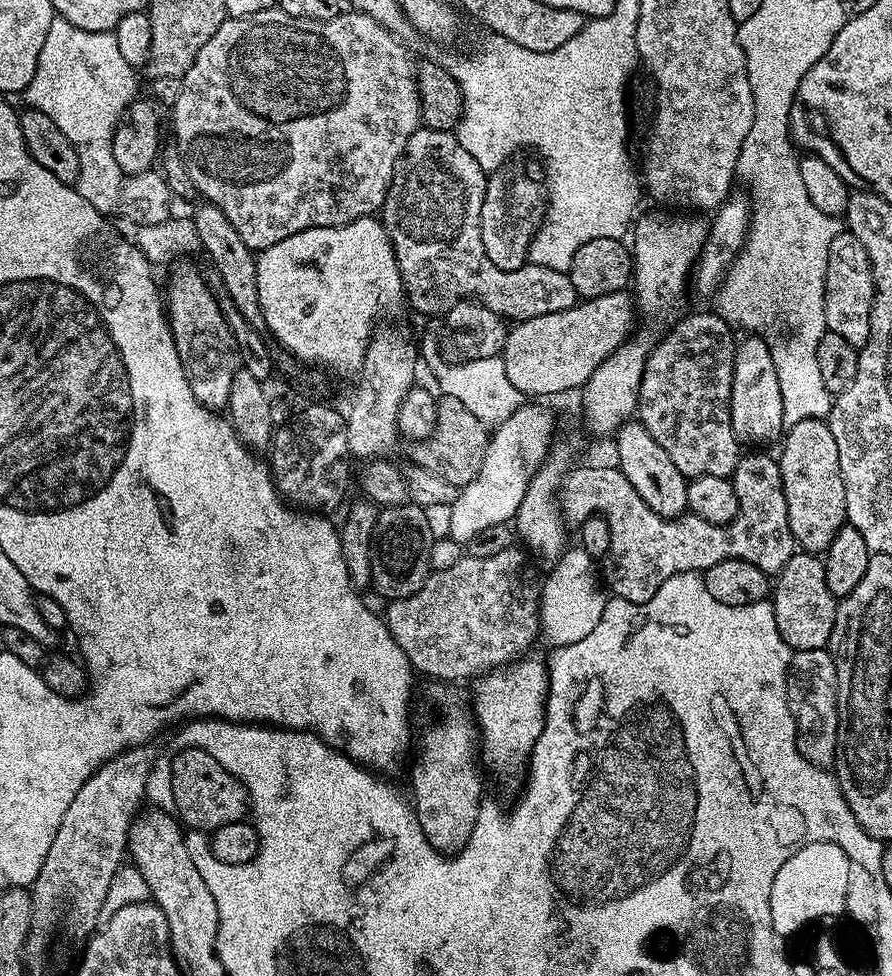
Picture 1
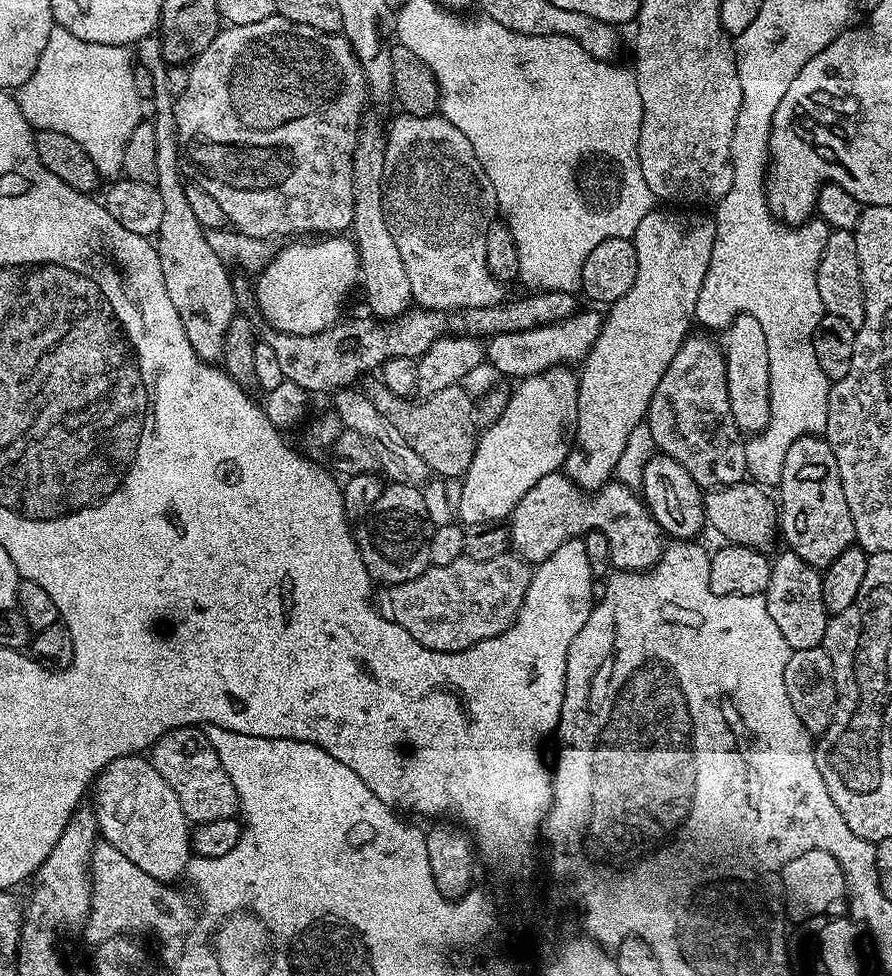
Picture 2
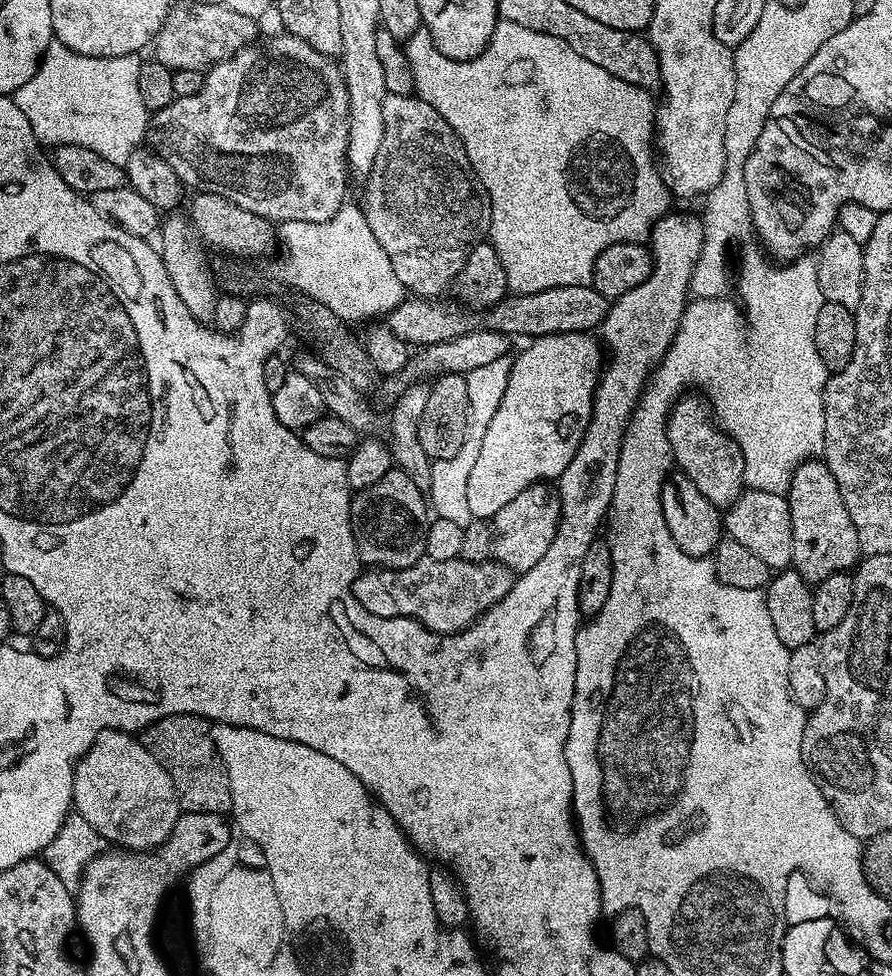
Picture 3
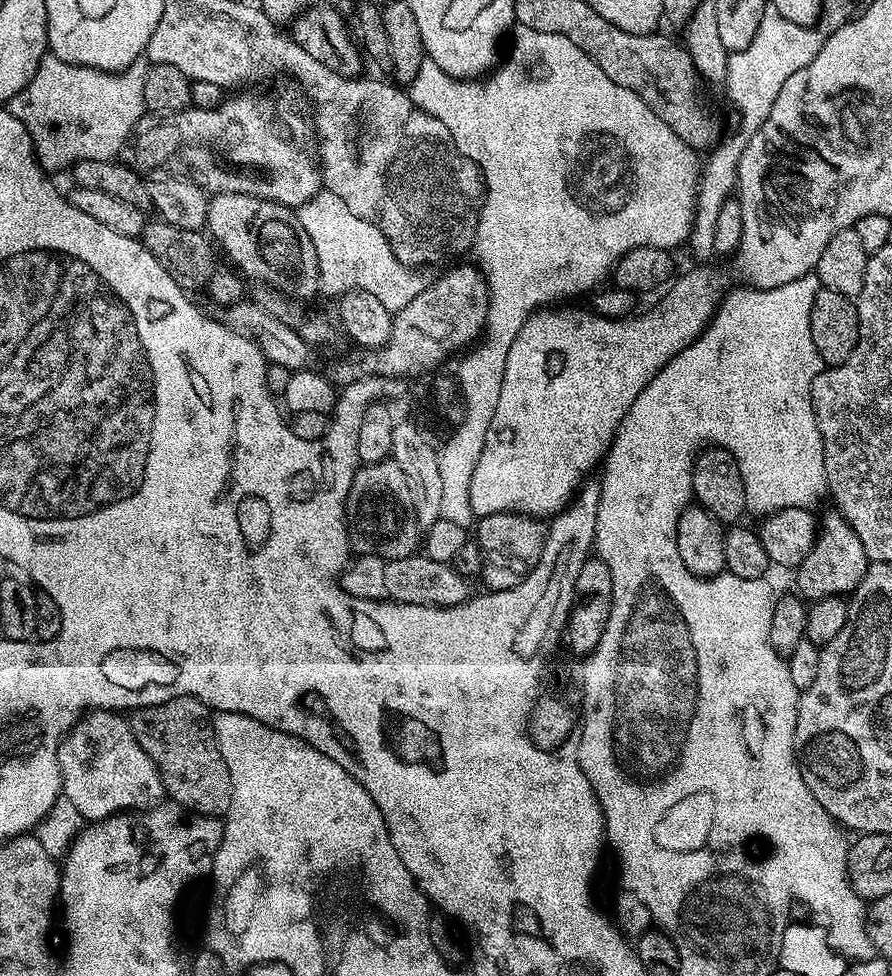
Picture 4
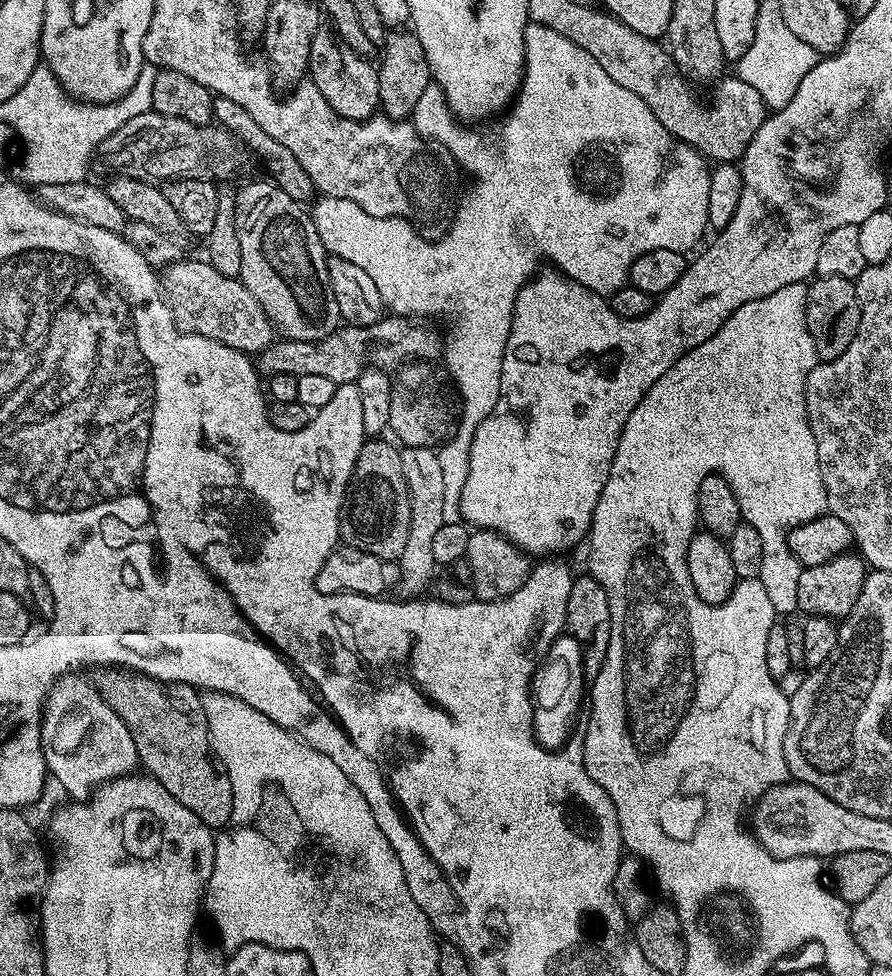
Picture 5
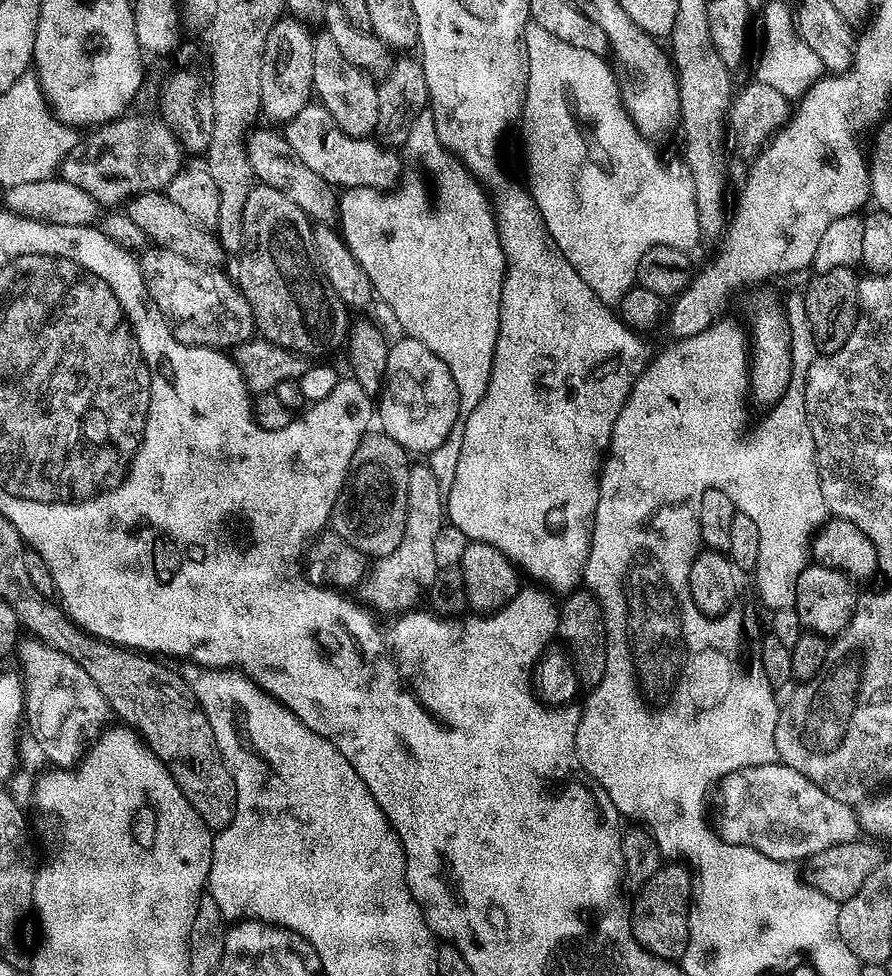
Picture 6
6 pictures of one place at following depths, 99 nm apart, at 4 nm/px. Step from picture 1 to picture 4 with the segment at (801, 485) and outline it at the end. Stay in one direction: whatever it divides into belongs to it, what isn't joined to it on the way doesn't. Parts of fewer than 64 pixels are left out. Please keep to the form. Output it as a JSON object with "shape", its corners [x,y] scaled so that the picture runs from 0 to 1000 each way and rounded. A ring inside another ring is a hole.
{"shape":[[[929,523],[924,530],[918,530],[915,554],[908,568],[904,568],[904,572],[890,583],[891,606],[906,617],[932,611],[950,612],[966,596],[974,577],[966,551],[962,551],[953,535],[942,525]]]}

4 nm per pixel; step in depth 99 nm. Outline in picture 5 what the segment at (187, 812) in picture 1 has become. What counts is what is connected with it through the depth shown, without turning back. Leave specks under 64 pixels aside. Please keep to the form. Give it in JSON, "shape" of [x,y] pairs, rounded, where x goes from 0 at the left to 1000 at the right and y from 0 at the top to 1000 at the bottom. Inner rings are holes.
{"shape":[[[147,686],[109,689],[112,690],[105,693],[108,706],[112,708],[112,714],[126,724],[128,732],[132,732],[137,740],[141,740],[141,748],[146,748],[146,756],[150,756],[150,764],[157,775],[160,790],[174,799],[179,799],[182,805],[186,805],[186,809],[195,814],[195,818],[200,818],[204,826],[209,826],[209,830],[217,830],[217,834],[226,838],[232,848],[250,849],[260,838],[257,833],[259,817],[256,800],[242,789],[242,784],[237,783],[237,775],[233,775],[229,739],[231,727],[226,727],[225,710],[211,701],[186,701],[183,697],[170,697],[167,693],[158,693]]]}

